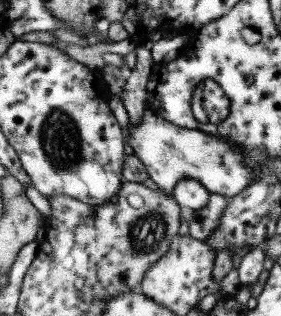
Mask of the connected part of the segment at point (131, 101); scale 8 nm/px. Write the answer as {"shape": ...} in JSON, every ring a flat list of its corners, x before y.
{"shape":[[136,42,135,45,135,66,131,68,130,75,122,86,122,93,119,98,126,109,130,125,138,123,145,106,146,82,149,80,150,70,154,62,150,54,151,42]]}

